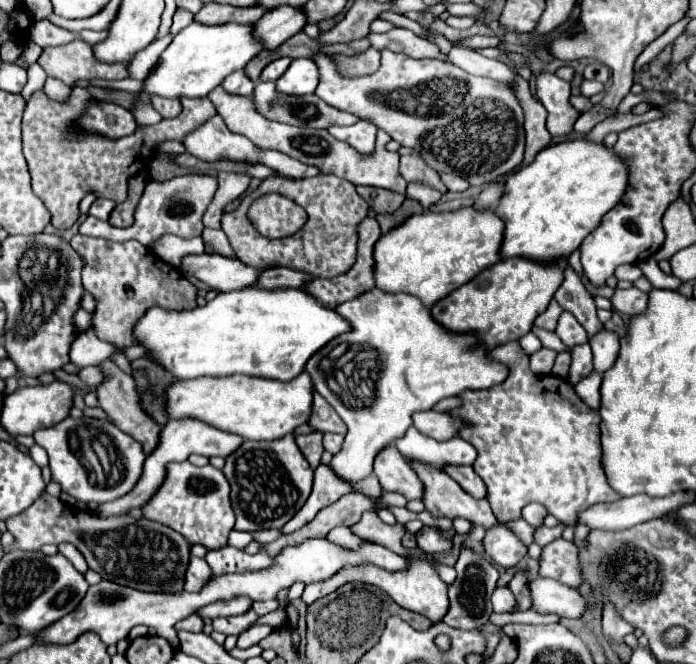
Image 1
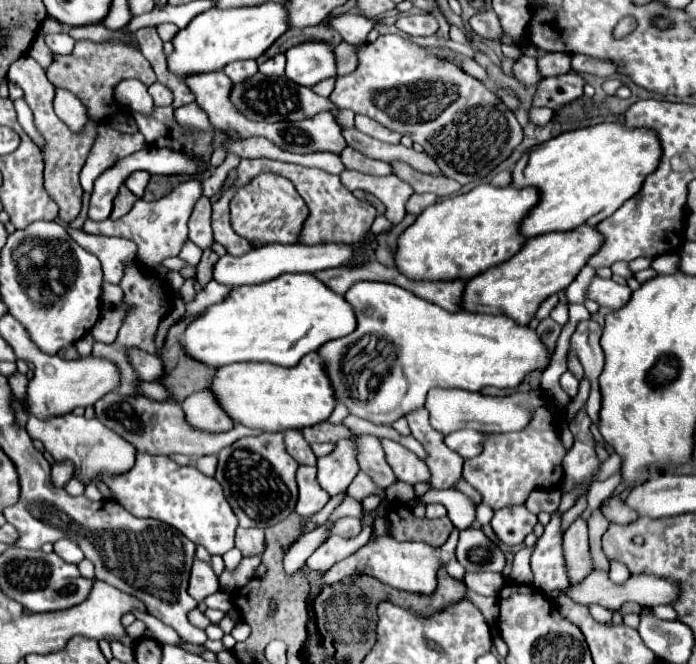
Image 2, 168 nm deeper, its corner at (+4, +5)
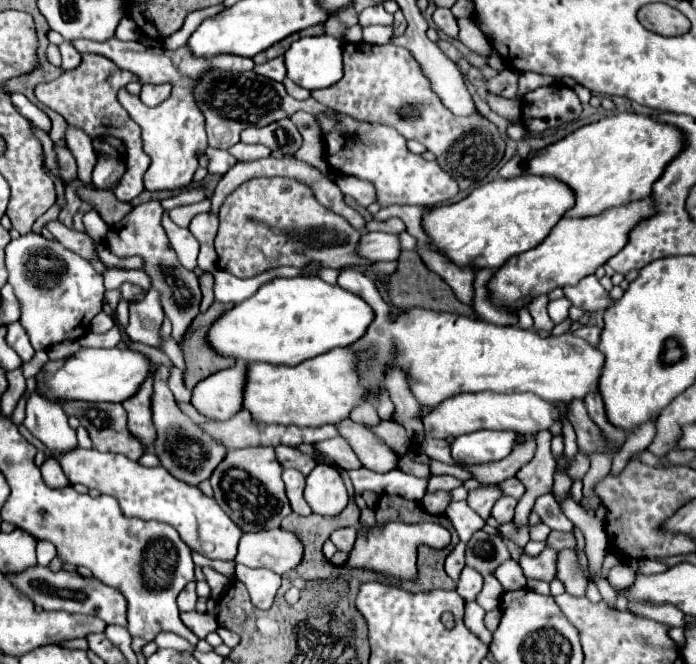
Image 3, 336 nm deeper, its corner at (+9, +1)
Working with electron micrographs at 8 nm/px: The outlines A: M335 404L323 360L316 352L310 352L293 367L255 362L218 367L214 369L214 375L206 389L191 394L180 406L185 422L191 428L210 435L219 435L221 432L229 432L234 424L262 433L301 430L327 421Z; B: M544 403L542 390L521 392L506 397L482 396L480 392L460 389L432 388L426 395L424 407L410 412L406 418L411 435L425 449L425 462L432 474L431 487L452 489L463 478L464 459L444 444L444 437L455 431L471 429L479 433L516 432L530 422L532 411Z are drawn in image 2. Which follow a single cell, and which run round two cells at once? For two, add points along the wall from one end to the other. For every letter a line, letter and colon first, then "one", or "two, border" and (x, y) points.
A: two, border (205, 390), (209, 392), (217, 406), (234, 423)
B: two, border (425, 407), (428, 412), (427, 418), (430, 425), (444, 436)

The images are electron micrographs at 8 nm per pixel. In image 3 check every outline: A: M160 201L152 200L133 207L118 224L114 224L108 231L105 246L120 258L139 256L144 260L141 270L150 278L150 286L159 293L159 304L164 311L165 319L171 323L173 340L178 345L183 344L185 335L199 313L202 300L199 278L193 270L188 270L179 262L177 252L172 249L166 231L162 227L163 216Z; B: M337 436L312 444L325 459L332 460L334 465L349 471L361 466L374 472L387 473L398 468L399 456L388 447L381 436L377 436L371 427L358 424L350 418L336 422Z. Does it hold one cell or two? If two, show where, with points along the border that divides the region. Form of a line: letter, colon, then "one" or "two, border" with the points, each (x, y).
A: one
B: two, border (337, 435), (347, 443), (362, 465)

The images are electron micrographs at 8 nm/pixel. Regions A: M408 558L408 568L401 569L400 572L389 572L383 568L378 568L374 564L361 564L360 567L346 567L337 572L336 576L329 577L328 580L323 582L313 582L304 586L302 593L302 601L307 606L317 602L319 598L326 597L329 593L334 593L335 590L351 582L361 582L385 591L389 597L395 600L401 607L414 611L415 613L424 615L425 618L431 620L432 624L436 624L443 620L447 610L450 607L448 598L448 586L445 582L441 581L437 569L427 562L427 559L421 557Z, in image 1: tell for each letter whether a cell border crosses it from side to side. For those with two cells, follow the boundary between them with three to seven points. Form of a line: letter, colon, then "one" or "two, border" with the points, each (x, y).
A: one

